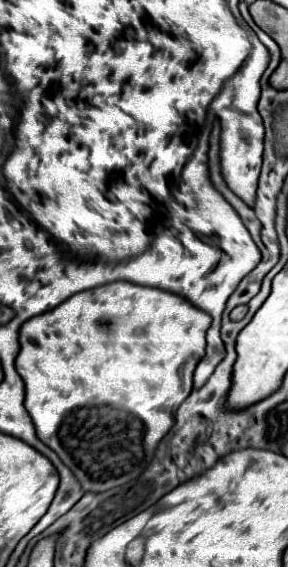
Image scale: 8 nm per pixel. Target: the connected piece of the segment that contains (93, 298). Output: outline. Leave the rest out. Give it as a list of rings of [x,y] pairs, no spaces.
[[[116,280],[116,282],[104,284],[104,286],[96,286],[96,288],[78,292],[78,294],[70,296],[66,302],[62,302],[60,306],[56,306],[54,310],[48,310],[46,314],[40,314],[40,316],[24,322],[24,326],[20,328],[20,354],[16,356],[16,370],[22,376],[24,386],[26,386],[24,406],[36,426],[38,438],[48,448],[52,448],[60,456],[60,460],[74,472],[74,476],[78,478],[84,492],[98,494],[98,492],[106,492],[106,490],[124,486],[124,484],[136,480],[148,468],[148,464],[152,462],[152,458],[156,454],[160,440],[174,426],[174,416],[176,416],[178,406],[192,392],[192,372],[194,372],[196,364],[200,362],[200,358],[204,356],[206,330],[210,328],[210,324],[212,324],[210,314],[196,308],[192,302],[186,302],[186,298],[160,290],[160,288],[140,286],[140,284],[132,284],[126,280]]]

